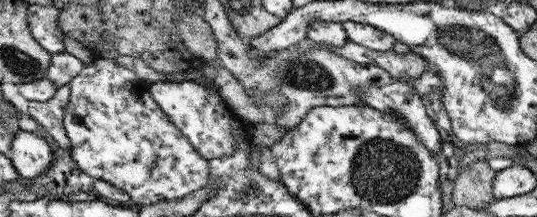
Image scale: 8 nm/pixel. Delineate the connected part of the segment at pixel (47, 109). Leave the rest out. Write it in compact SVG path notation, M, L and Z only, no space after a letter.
M69 84L60 86L52 99L45 102L30 102L27 114L46 129L62 148L70 147L70 141L63 127L65 108L68 106L70 96L71 87Z

